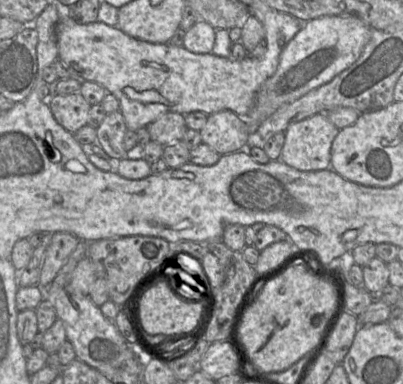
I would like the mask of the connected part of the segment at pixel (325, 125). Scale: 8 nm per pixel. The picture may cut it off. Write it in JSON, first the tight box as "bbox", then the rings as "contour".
{"bbox":[280,113,338,171],"contour":[[[326,113],[294,123],[284,132],[285,142],[280,160],[300,171],[327,169],[331,145],[338,131]]]}

